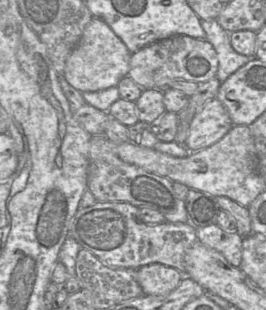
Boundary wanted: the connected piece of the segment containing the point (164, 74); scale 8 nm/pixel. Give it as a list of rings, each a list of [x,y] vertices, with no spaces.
[[[174,35],[151,43],[131,54],[130,77],[142,89],[166,90],[174,80],[196,83],[206,82],[217,76],[218,56],[207,39],[193,38],[188,35]]]

